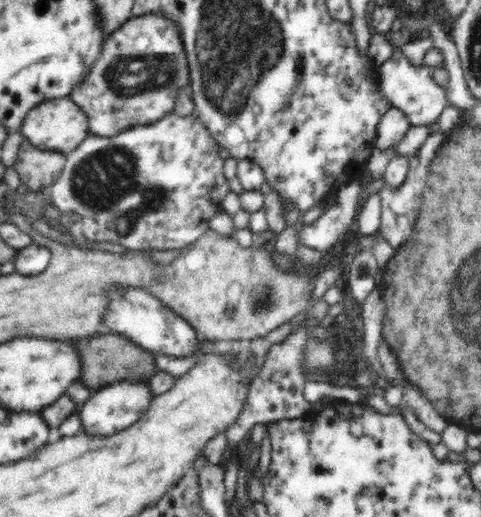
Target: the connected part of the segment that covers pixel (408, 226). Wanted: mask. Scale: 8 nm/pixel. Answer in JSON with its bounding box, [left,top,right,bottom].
[379,130,446,250]

